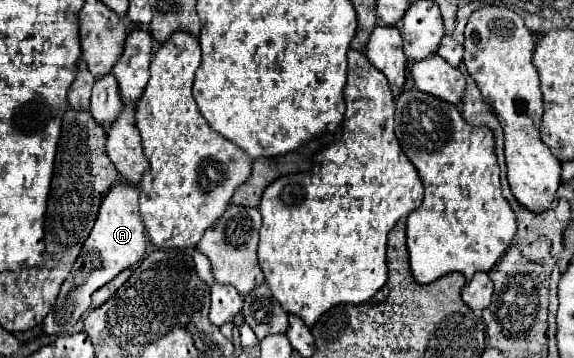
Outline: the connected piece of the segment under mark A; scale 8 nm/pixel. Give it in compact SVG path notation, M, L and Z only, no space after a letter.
M118 182L112 186L112 192L108 192L108 196L102 200L96 224L88 240L84 242L84 248L70 272L70 278L62 284L56 304L44 318L42 324L44 334L58 336L70 332L74 324L80 320L80 316L90 308L92 294L100 286L110 282L114 276L118 276L122 270L130 268L132 264L138 264L144 258L144 252L146 252L146 234L138 212L138 188L126 182Z

